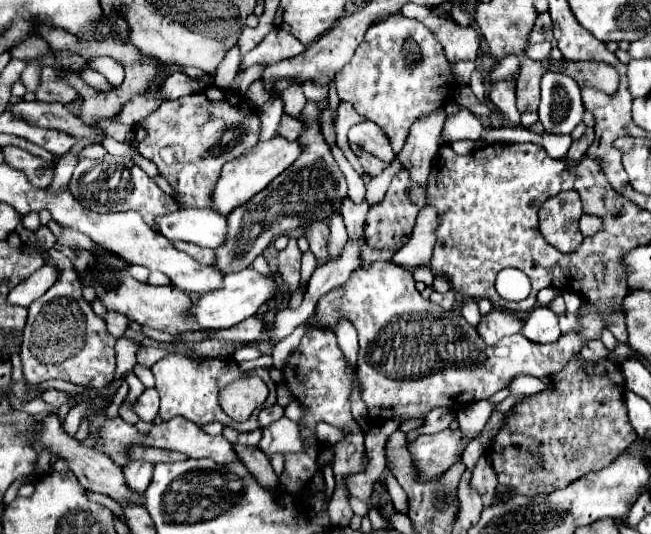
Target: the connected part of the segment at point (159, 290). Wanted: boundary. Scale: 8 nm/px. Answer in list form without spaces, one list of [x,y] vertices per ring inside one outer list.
[[[66,249],[66,255],[74,261],[74,265],[78,267],[78,271],[86,271],[86,269],[92,269],[90,275],[86,273],[80,273],[82,275],[82,281],[86,283],[92,283],[94,289],[98,289],[98,299],[104,303],[106,309],[112,309],[112,311],[118,311],[126,317],[134,317],[140,325],[148,325],[148,327],[154,327],[158,331],[164,331],[164,333],[170,333],[172,337],[176,335],[182,335],[182,333],[188,333],[188,331],[206,331],[202,329],[194,319],[192,319],[192,299],[188,293],[168,285],[168,287],[152,287],[148,283],[140,283],[140,281],[134,281],[128,273],[128,263],[126,267],[122,267],[122,271],[118,273],[106,273],[106,271],[100,271],[96,269],[90,261],[92,261],[92,255],[88,255],[86,251],[80,251],[80,257],[74,259],[72,251]]]

